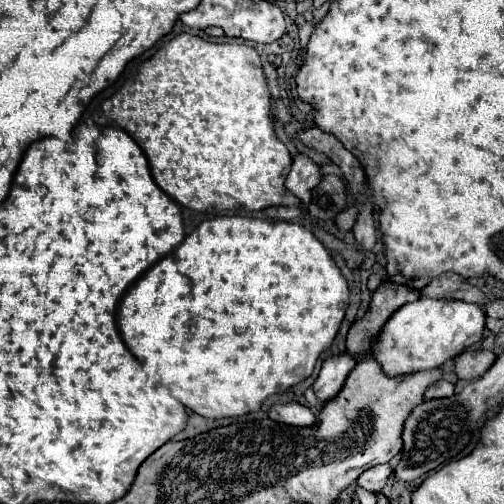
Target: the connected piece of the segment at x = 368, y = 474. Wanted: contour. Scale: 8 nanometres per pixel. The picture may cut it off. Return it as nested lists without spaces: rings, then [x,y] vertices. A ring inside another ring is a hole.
[[[380,464],[380,466],[374,466],[374,468],[368,468],[358,480],[356,484],[368,492],[382,492],[382,488],[386,486],[386,480],[388,476],[392,474],[392,468],[388,464]]]

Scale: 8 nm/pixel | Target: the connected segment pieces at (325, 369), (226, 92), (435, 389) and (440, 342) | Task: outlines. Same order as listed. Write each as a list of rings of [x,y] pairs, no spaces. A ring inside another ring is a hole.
[[[346,354],[324,360],[322,370],[320,370],[320,374],[312,386],[316,398],[322,402],[336,398],[336,394],[342,390],[346,378],[354,366],[356,366],[354,358],[346,358]]]
[[[178,34],[176,38],[172,38],[168,44],[164,44],[150,60],[143,61],[138,68],[130,70],[129,75],[123,87],[111,98],[104,100],[100,104],[100,110],[96,110],[96,122],[98,124],[112,124],[118,126],[122,130],[126,130],[136,142],[138,146],[144,150],[152,176],[156,180],[156,184],[176,202],[184,204],[190,210],[198,210],[198,212],[224,212],[224,210],[246,210],[246,212],[254,212],[254,210],[262,210],[268,206],[302,206],[302,200],[298,200],[298,196],[294,196],[286,186],[284,180],[290,172],[290,152],[284,146],[284,142],[276,136],[274,130],[274,120],[272,120],[272,108],[270,108],[270,90],[266,84],[266,76],[262,72],[262,62],[260,62],[260,54],[246,44],[214,44],[208,42],[200,36],[194,34]]]
[[[440,380],[440,382],[432,384],[432,386],[428,386],[424,396],[426,398],[448,398],[452,394],[454,394],[454,386],[450,382],[446,382],[446,380]]]
[[[420,296],[418,300],[402,306],[394,312],[386,330],[382,330],[382,338],[378,338],[378,346],[374,346],[372,354],[382,362],[386,374],[410,374],[418,370],[430,370],[442,366],[446,360],[456,358],[468,346],[476,344],[482,338],[486,328],[486,314],[478,304],[468,304],[462,300],[446,300],[446,298],[428,298]]]

